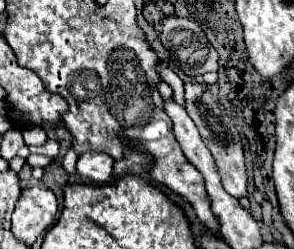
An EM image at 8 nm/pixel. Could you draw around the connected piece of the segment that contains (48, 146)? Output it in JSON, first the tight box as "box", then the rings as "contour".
{"box":[30,139,60,157],"contour":[[[48,139],[44,145],[40,147],[30,147],[32,153],[44,153],[44,155],[50,155],[50,157],[56,157],[58,151],[60,151],[60,141],[58,139]]]}

